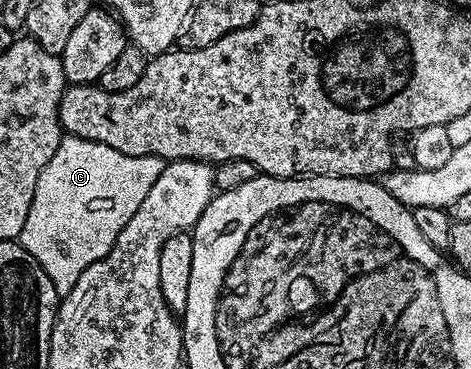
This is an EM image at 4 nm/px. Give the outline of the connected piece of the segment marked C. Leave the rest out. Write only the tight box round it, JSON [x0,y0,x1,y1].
[20,136,167,295]

